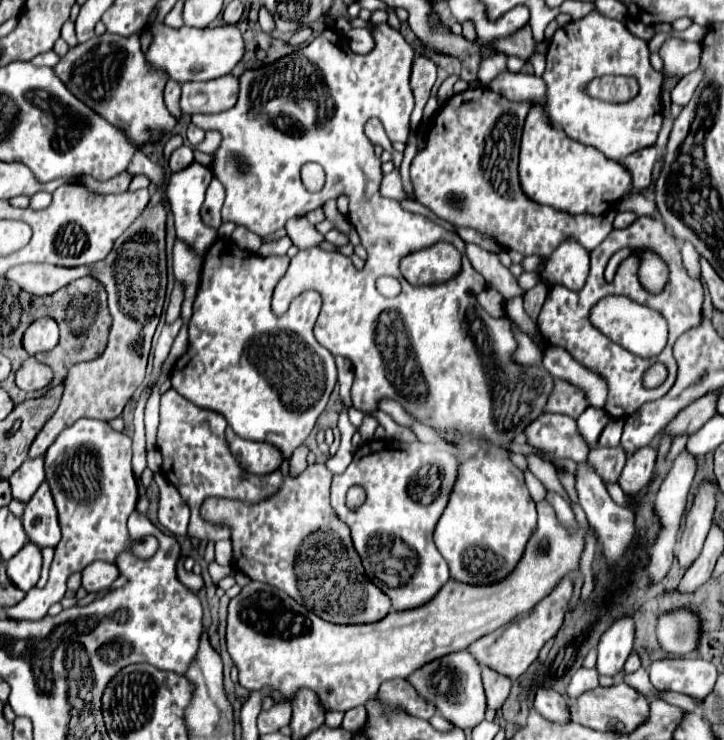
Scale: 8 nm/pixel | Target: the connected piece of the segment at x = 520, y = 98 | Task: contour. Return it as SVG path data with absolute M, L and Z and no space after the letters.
M505 70L499 74L491 86L491 90L507 96L511 102L533 102L533 104L547 104L547 86L543 78L529 76L529 74L513 74Z

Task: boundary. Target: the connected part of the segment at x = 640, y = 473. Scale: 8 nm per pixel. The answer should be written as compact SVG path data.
M643 446L627 458L625 468L617 482L629 498L635 498L649 486L649 482L653 478L653 462L655 460L657 460L657 452L651 446Z

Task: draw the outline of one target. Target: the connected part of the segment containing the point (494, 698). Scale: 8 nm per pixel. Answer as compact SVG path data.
M483 666L483 686L485 686L485 694L487 694L487 706L499 710L509 696L511 678Z

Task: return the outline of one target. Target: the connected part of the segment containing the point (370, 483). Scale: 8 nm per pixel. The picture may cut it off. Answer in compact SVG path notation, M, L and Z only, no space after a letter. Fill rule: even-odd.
M371 440L371 442L363 442L361 448L355 450L353 462L343 474L333 476L331 506L337 512L337 516L349 526L353 546L361 556L365 574L379 590L383 590L391 598L393 610L423 606L423 602L435 596L435 592L439 592L439 588L449 580L447 562L443 560L443 556L433 544L433 530L445 510L449 492L453 490L455 474L457 474L457 462L453 454L445 448L437 448L435 444L421 444L421 442ZM353 484L359 484L367 496L363 506L359 506L357 510L347 508L345 504L347 490Z

